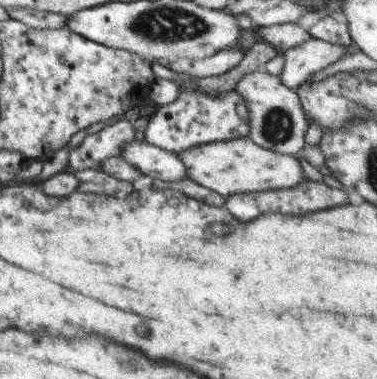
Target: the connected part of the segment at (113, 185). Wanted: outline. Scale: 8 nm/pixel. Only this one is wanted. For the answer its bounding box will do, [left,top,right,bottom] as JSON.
[73,168,133,199]

